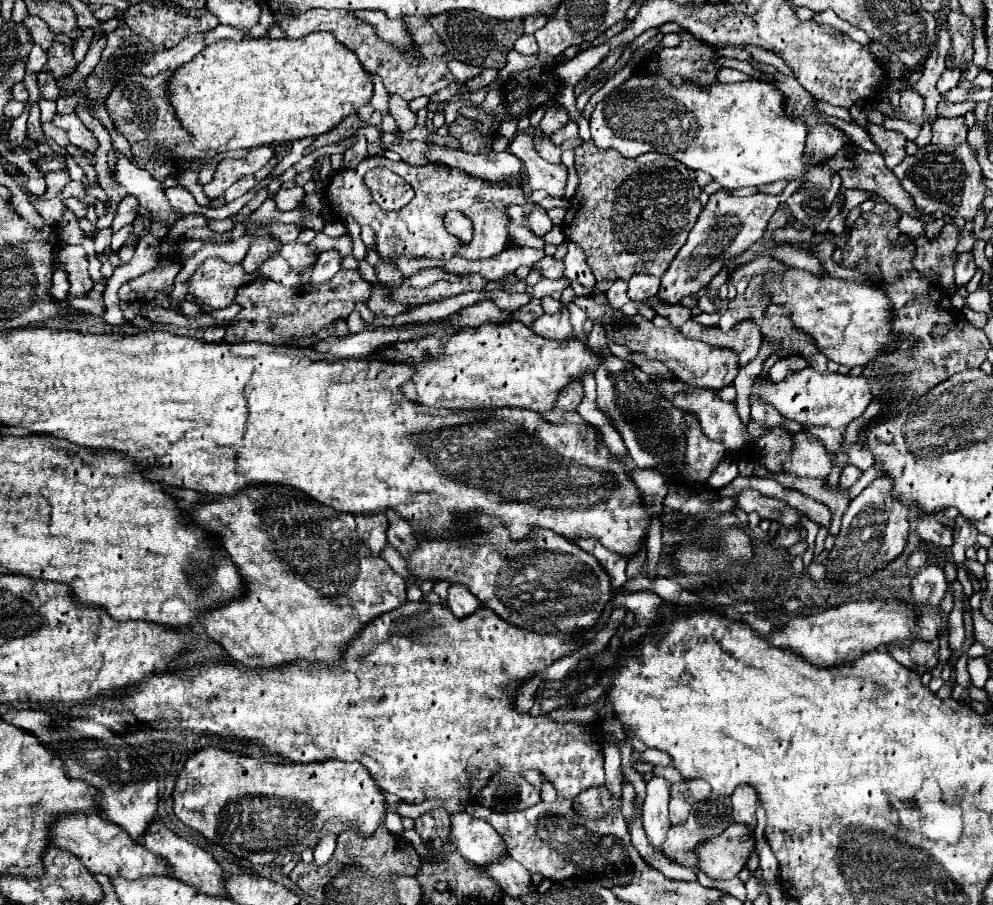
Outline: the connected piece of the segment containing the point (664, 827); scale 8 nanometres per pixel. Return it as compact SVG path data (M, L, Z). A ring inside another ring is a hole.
M653 777L647 783L647 797L643 803L643 829L653 849L661 849L671 829L669 821L669 783L663 777Z

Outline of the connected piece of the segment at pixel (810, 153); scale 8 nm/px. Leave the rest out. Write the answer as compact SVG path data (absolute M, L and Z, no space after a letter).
M815 125L807 137L805 146L805 161L816 165L831 158L845 143L849 135L841 129L827 129L827 125Z

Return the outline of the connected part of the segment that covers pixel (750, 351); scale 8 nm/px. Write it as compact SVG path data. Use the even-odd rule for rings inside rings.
M752 316L745 318L728 332L719 331L719 327L705 327L699 323L685 323L681 331L685 337L699 339L713 346L726 347L739 355L739 367L745 367L753 361L761 347L761 333L759 327L751 323Z

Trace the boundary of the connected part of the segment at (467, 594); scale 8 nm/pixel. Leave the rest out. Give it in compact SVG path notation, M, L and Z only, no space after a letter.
M451 583L449 595L447 595L447 607L451 607L455 615L467 617L469 613L479 609L477 605L481 605L479 599L463 583Z

